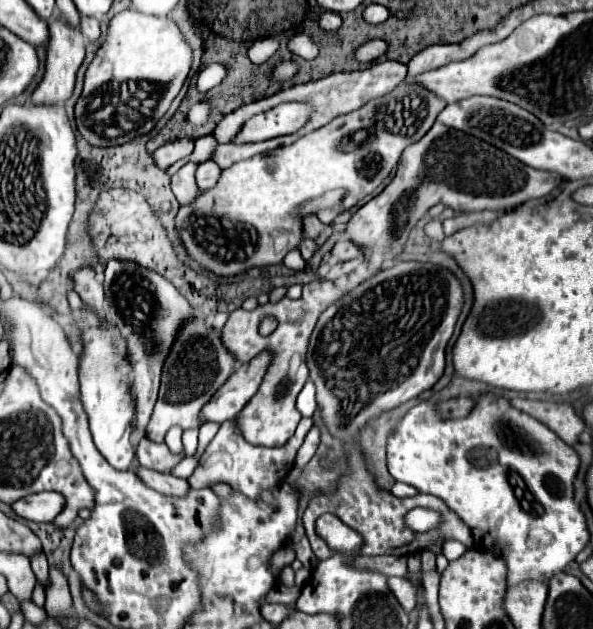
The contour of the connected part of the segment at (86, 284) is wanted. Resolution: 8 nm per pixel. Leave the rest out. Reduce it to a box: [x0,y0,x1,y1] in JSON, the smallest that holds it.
[75,267,105,317]

